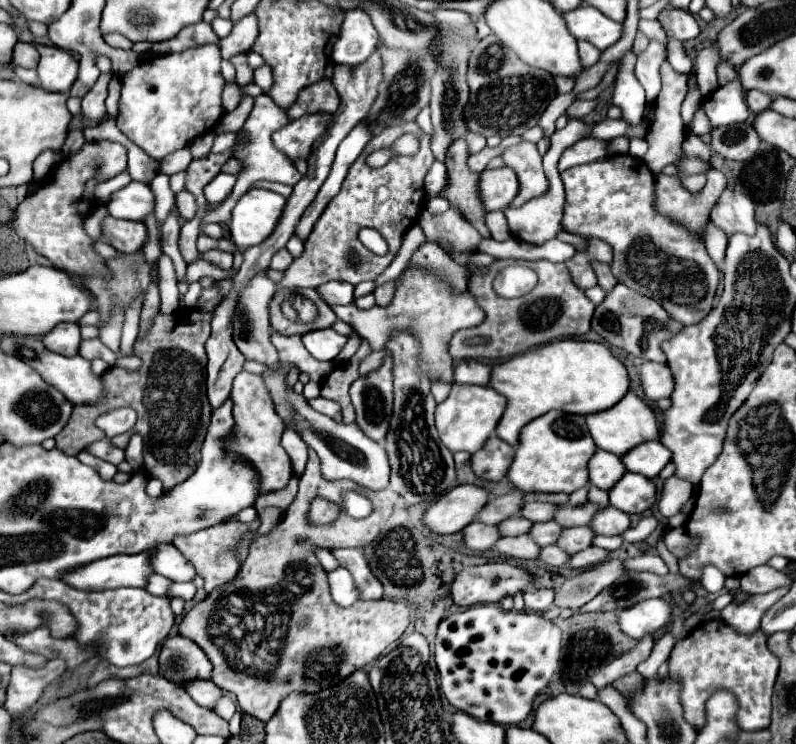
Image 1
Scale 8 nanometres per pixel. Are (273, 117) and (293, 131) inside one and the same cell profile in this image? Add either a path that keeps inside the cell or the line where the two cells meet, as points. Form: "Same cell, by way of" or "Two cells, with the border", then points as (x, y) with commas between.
Two cells, with the border (290, 120), (284, 127), (278, 128), (272, 134), (272, 142), (282, 154), (286, 155), (286, 158), (294, 162)

